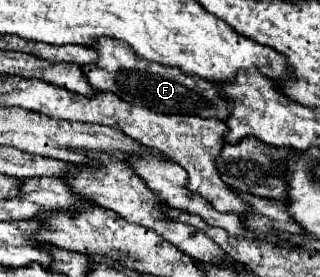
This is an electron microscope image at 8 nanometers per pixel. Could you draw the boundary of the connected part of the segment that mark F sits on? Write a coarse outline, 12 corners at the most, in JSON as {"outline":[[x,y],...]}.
{"outline":[[117,39],[89,45],[89,85],[157,113],[227,119],[217,85],[149,63]]}

